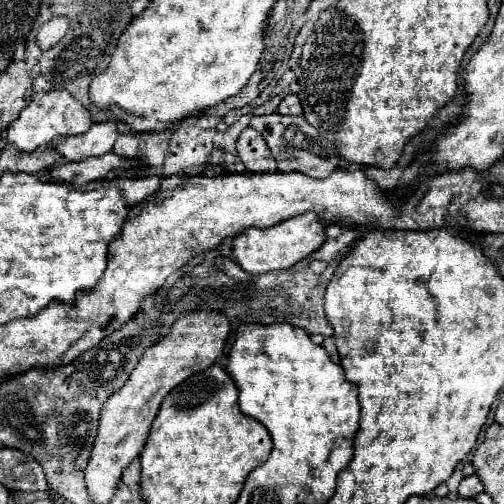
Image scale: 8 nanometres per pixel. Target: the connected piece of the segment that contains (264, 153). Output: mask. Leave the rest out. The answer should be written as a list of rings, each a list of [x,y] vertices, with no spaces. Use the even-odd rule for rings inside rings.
[[[247,127],[239,135],[237,155],[243,161],[245,169],[251,173],[275,173],[277,171],[277,163],[271,157],[271,151],[265,139],[261,137],[261,133],[257,133],[251,127]]]

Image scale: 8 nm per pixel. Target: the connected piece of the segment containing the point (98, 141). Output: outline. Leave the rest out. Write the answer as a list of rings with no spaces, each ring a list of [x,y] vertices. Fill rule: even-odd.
[[[101,121],[95,123],[89,131],[79,135],[67,135],[59,139],[57,151],[63,155],[65,161],[81,161],[85,157],[99,157],[113,149],[113,143],[117,141],[117,125],[115,121]]]

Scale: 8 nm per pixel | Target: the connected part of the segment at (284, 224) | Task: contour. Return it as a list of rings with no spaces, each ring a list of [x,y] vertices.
[[[303,213],[279,221],[271,227],[247,227],[239,237],[233,239],[235,261],[251,275],[261,275],[277,269],[289,269],[295,263],[307,259],[325,243],[325,225],[315,213]]]

